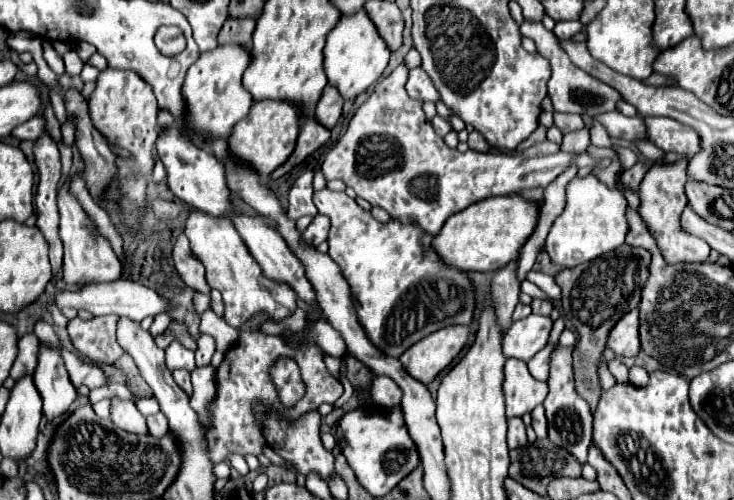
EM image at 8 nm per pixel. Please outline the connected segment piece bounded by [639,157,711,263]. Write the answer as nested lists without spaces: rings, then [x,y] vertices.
[[[677,159],[673,163],[665,163],[665,165],[653,165],[641,185],[639,185],[639,199],[641,199],[641,207],[639,207],[639,215],[643,217],[643,221],[647,223],[649,231],[655,235],[659,249],[663,251],[663,257],[667,259],[667,263],[681,263],[681,261],[707,261],[711,247],[693,235],[683,233],[683,229],[679,227],[679,215],[683,211],[683,207],[687,205],[687,197],[685,197],[685,183],[687,183],[687,159]]]

